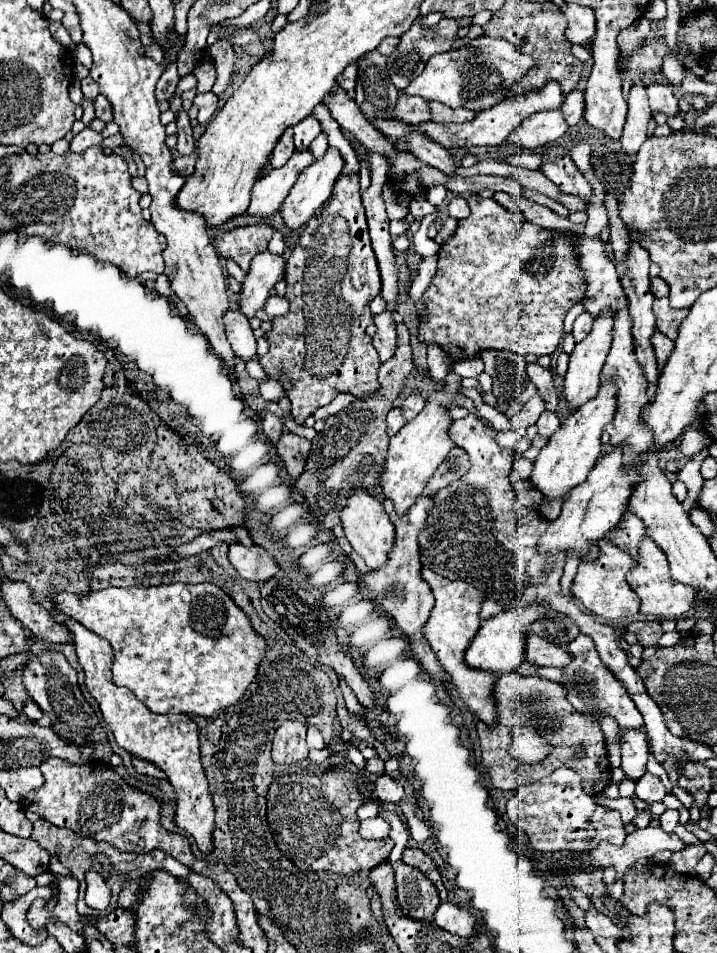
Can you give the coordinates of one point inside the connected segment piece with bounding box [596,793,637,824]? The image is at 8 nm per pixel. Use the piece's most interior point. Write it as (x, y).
(625, 806)

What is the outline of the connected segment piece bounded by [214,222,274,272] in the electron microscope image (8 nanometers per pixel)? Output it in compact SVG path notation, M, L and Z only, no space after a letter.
M266 222L254 226L238 226L226 232L216 232L214 246L218 248L220 256L232 258L244 272L248 272L254 254L266 250L272 234L274 228Z

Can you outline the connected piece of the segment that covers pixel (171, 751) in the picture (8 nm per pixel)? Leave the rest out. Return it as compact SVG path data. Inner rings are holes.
M72 622L66 624L72 632L72 642L76 646L78 662L84 668L84 682L88 686L88 692L94 696L94 700L100 706L104 722L110 726L116 744L124 750L128 750L132 756L144 758L158 768L162 768L170 780L170 784L176 788L176 826L186 830L198 844L202 852L212 850L212 828L214 828L214 806L208 790L208 780L204 776L204 768L200 764L200 746L198 746L198 726L192 722L188 714L154 714L150 712L132 690L116 686L112 682L112 648L108 642L96 634L92 634L88 628Z

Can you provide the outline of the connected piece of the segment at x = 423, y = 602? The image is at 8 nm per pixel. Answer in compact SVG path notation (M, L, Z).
M420 496L404 516L398 516L394 506L392 506L392 500L384 500L384 510L386 514L390 516L392 524L396 526L396 542L392 546L392 552L390 552L390 560L386 566L382 566L380 570L376 572L370 572L370 574L362 574L360 578L360 584L362 588L366 590L366 598L374 600L374 604L378 604L390 618L394 618L394 624L398 628L402 628L402 636L408 638L410 642L410 648L412 648L412 656L422 664L422 668L438 678L438 680L446 680L446 674L436 658L436 654L432 654L432 648L428 646L424 634L422 634L422 628L430 616L430 610L434 606L434 596L432 596L432 590L430 586L422 580L420 576L420 570L422 570L422 564L420 564L420 546L418 546L418 532L424 530L426 526L426 518L428 518L428 510L432 508L432 502L434 502L434 496Z

